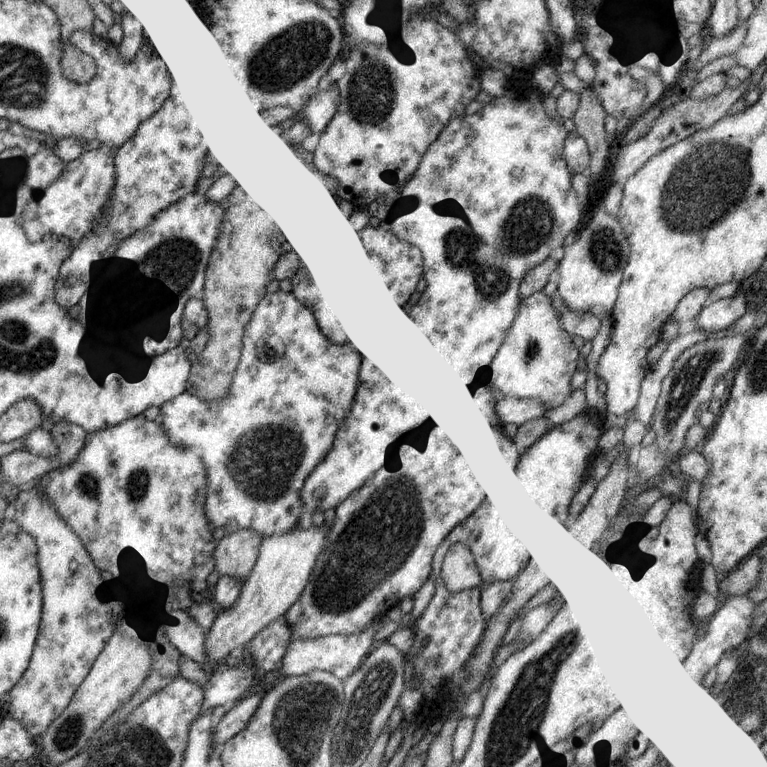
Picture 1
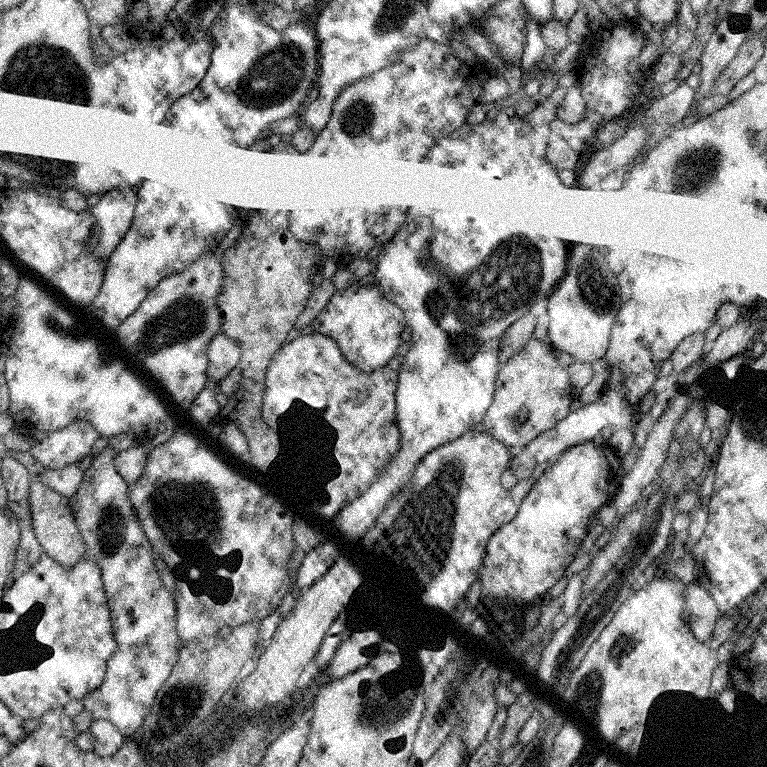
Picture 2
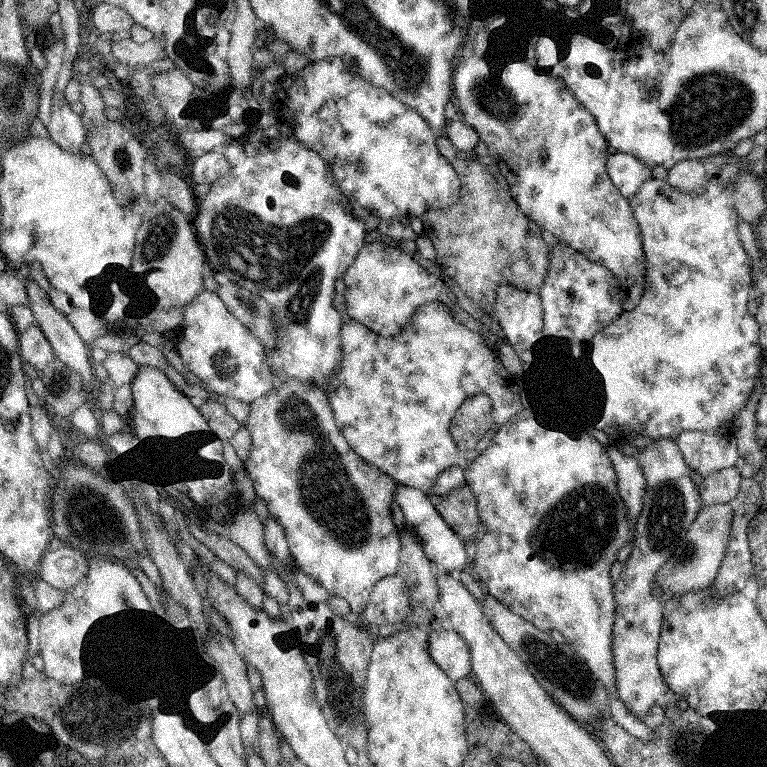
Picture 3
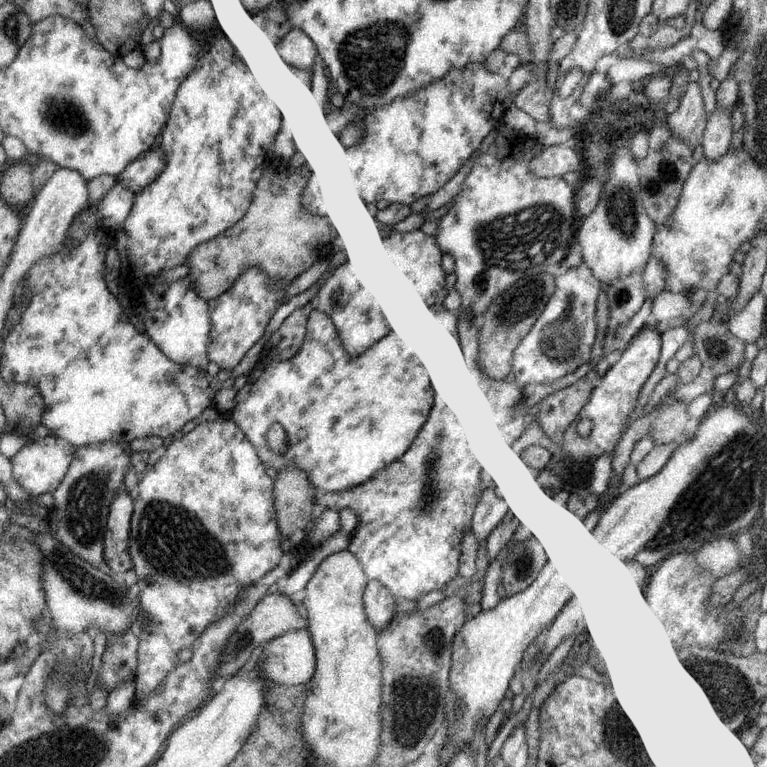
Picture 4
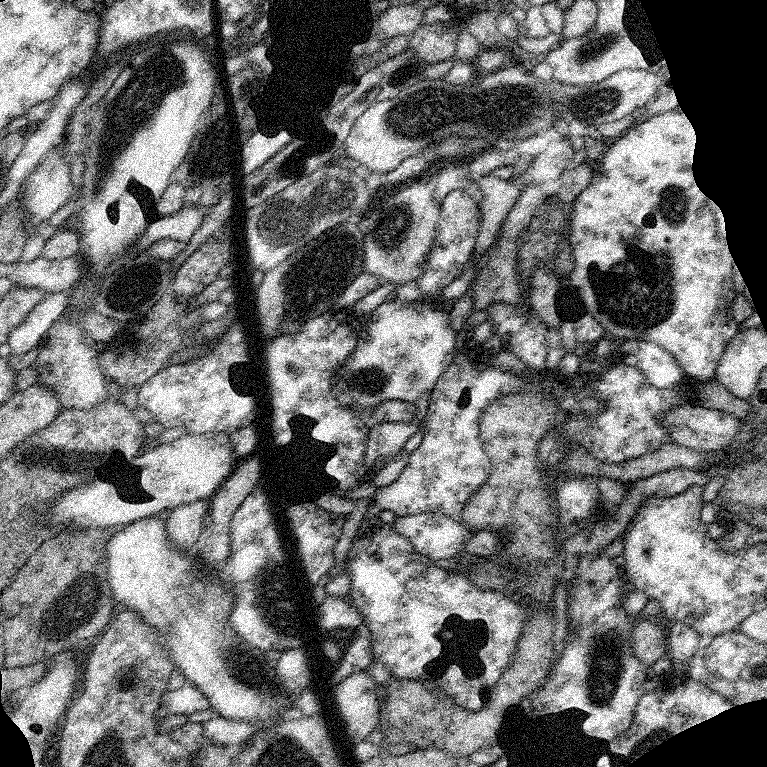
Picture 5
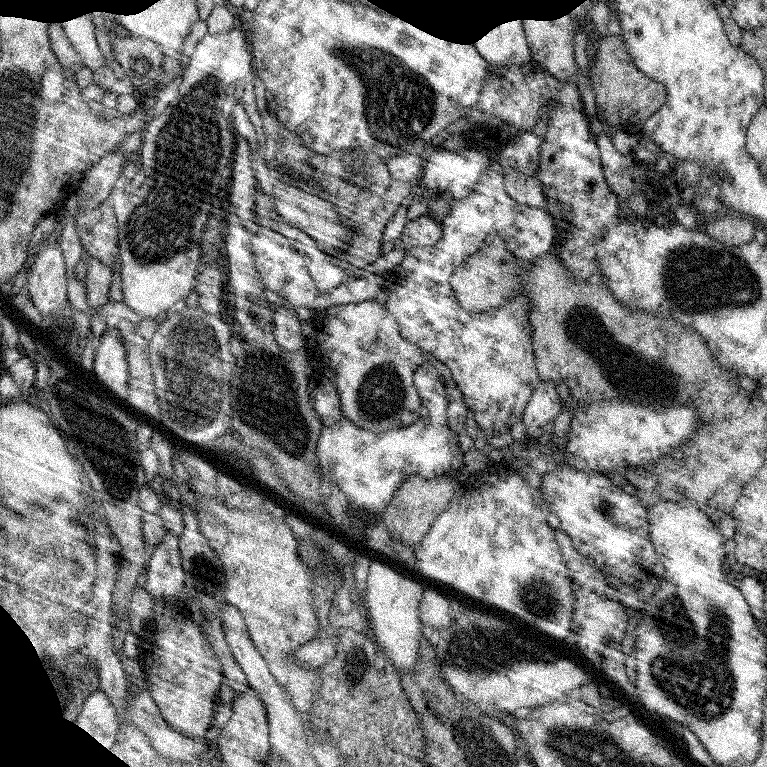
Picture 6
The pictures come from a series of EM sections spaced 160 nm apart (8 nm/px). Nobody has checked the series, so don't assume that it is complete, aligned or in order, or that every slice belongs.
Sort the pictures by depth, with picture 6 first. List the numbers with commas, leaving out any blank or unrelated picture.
6, 5, 4, 3, 2, 1

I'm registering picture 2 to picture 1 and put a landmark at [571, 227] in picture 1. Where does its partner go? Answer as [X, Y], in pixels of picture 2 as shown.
[554, 274]

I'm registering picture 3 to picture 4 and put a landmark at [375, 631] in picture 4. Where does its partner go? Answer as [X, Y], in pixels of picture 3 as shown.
[378, 623]

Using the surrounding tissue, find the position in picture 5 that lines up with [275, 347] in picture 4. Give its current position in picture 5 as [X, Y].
[391, 454]

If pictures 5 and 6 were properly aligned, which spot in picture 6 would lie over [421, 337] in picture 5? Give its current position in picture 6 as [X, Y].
[362, 326]

